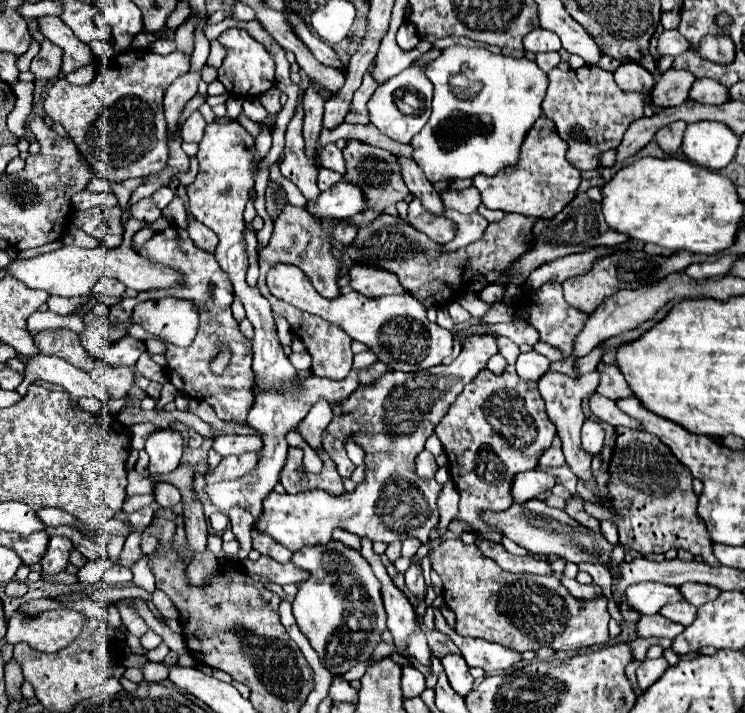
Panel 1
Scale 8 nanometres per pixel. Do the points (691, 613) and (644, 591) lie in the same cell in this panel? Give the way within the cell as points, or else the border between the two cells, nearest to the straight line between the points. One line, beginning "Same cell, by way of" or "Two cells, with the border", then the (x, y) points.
Two cells, with the border (659, 613), (665, 606), (667, 606), (667, 604), (674, 604), (683, 600)

